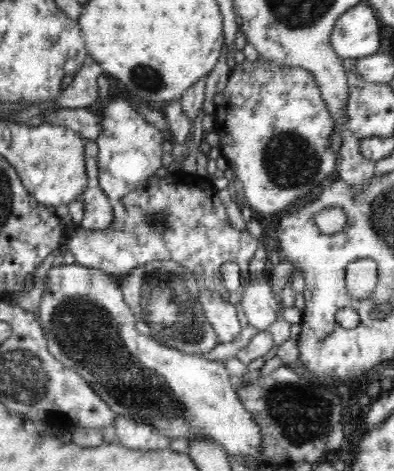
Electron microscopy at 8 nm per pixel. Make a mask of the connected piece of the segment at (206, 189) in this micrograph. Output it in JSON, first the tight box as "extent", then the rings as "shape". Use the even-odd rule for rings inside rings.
{"extent":[67,171,258,306],"shape":[[[175,171],[164,177],[150,176],[122,199],[112,201],[112,204],[114,217],[112,225],[108,229],[92,231],[77,228],[71,235],[67,246],[68,251],[76,259],[76,264],[108,274],[114,277],[117,283],[120,283],[121,279],[128,275],[128,271],[132,271],[144,263],[172,259],[197,276],[197,282],[201,289],[216,291],[225,301],[238,306],[244,289],[251,280],[249,277],[250,261],[256,253],[258,239],[254,239],[247,229],[241,231],[232,227],[211,178],[189,177],[183,171]],[[230,262],[238,263],[242,273],[240,289],[234,293],[223,289],[222,283],[222,265]]]}

